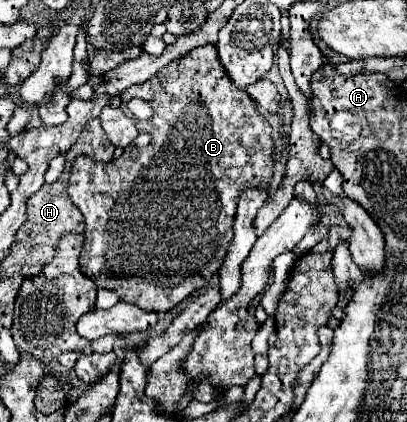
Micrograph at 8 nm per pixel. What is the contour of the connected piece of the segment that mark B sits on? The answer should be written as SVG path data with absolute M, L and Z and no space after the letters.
M215 45L197 47L189 55L169 63L153 79L125 89L121 93L121 111L127 117L133 117L133 113L127 109L127 101L133 99L133 97L145 99L153 107L153 117L151 119L147 119L147 121L135 119L137 129L151 135L151 143L147 147L125 149L121 159L113 159L111 163L101 163L101 161L95 161L91 157L77 157L75 163L73 163L73 169L71 169L71 179L69 179L67 191L69 191L71 201L85 215L85 231L83 231L85 247L81 251L81 269L83 269L83 273L89 275L95 281L97 287L111 289L119 299L127 299L127 303L133 303L133 305L139 305L145 311L155 311L157 313L157 311L169 311L177 303L185 301L187 297L191 297L193 293L197 293L197 291L201 291L205 287L209 287L215 281L217 271L219 271L219 267L221 267L221 263L225 259L227 247L229 247L229 243L233 239L233 219L235 219L235 211L237 211L237 199L247 187L259 187L261 183L269 183L271 181L271 177L273 177L271 153L273 153L275 143L271 139L271 127L263 119L263 115L257 111L253 99L249 95L245 95L245 91L237 89L233 85L233 81L229 79L229 75L225 73L225 69L221 67Z

